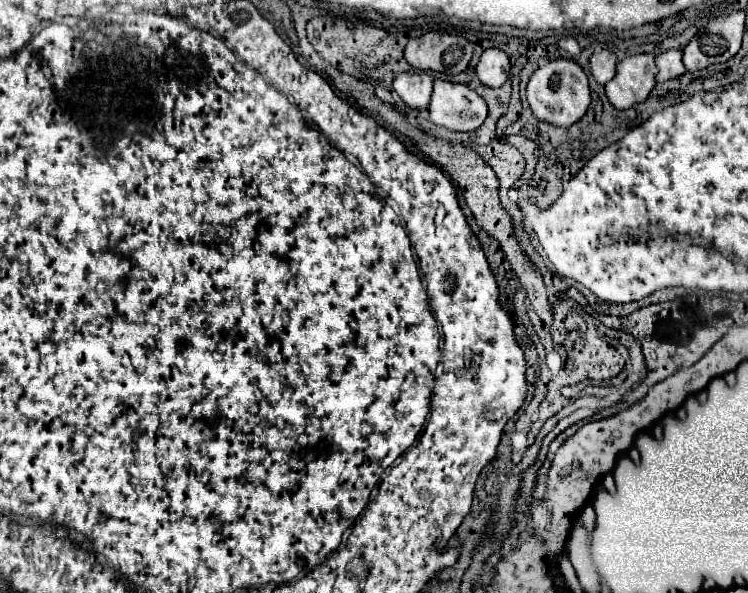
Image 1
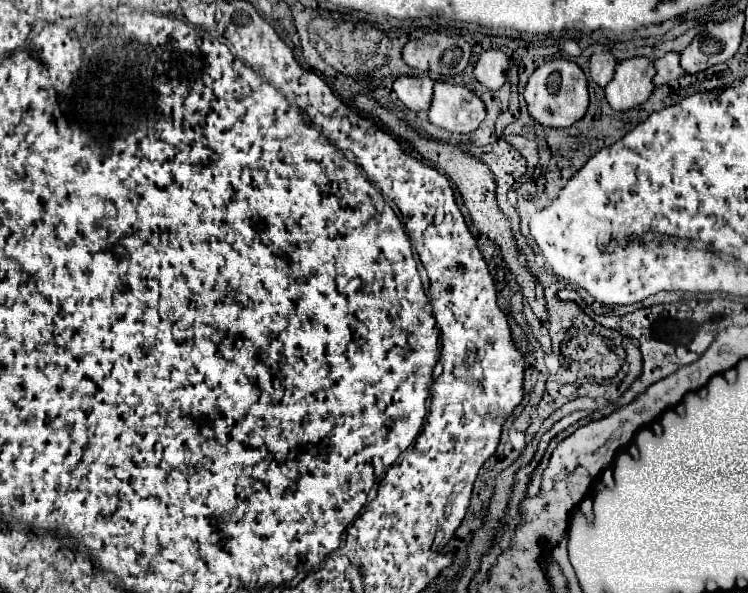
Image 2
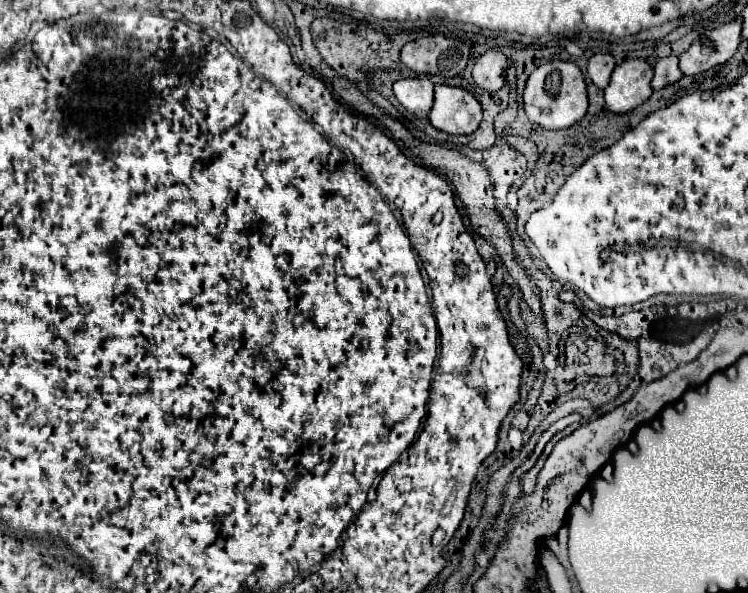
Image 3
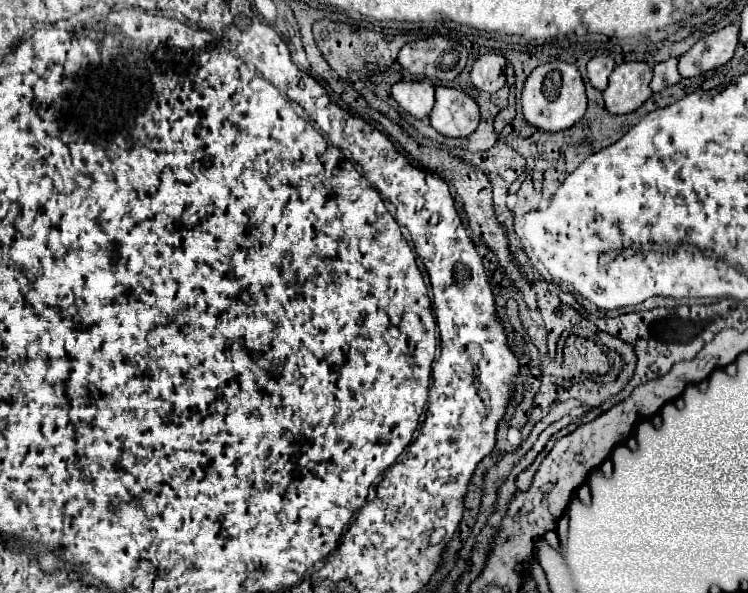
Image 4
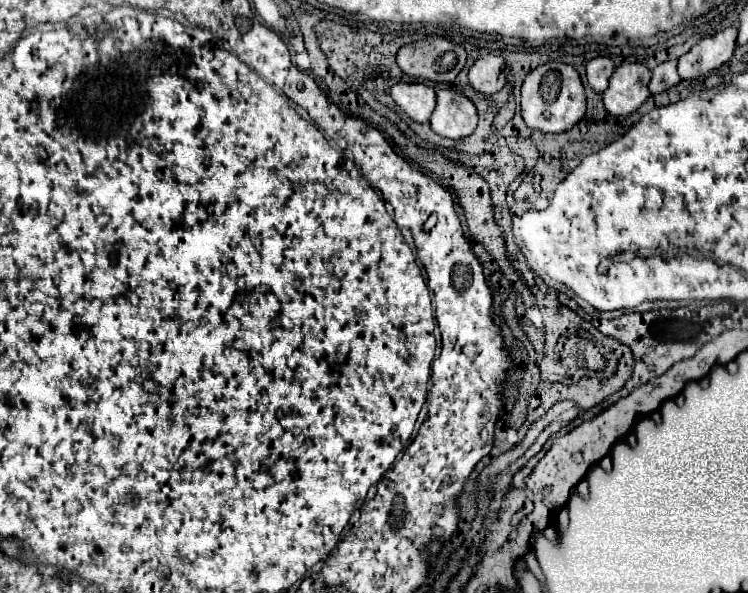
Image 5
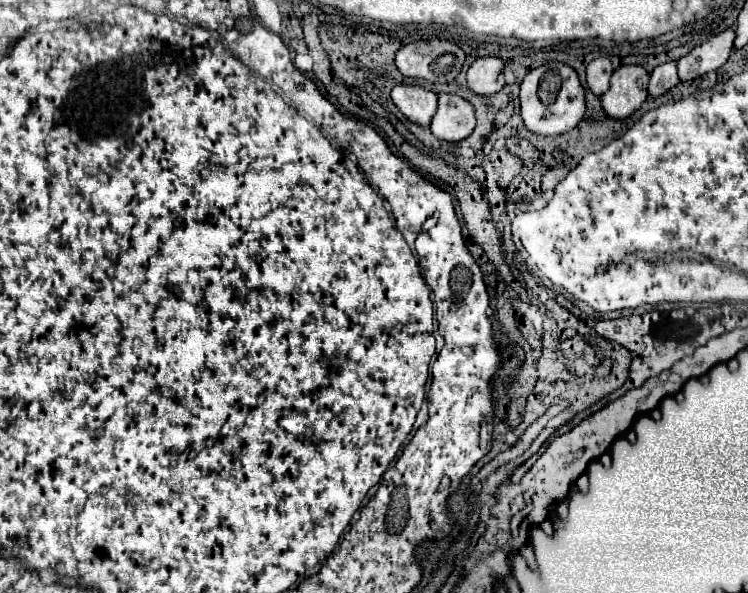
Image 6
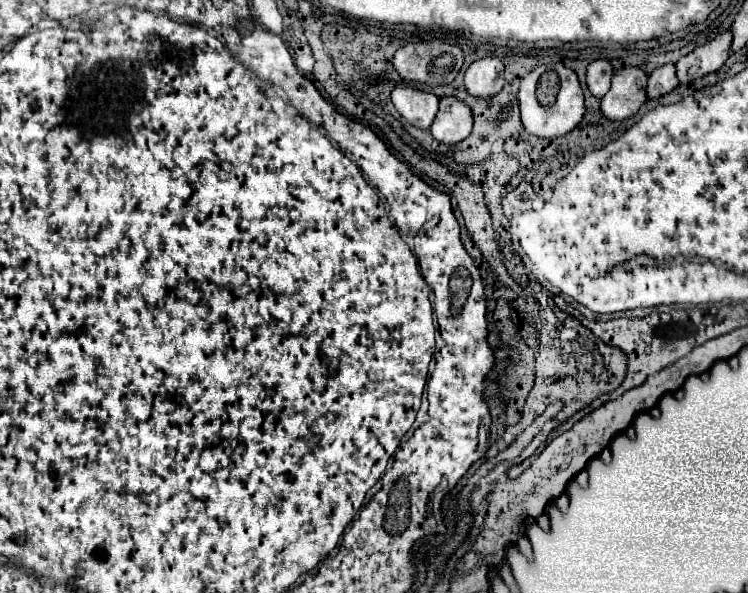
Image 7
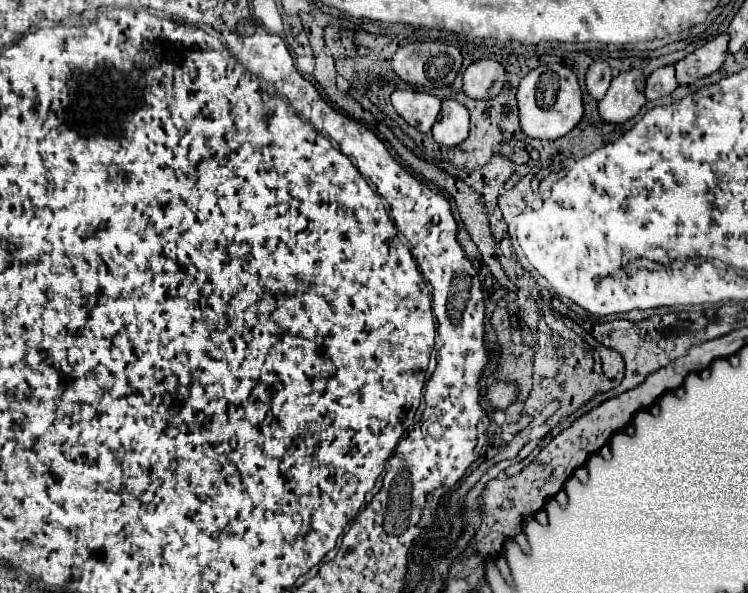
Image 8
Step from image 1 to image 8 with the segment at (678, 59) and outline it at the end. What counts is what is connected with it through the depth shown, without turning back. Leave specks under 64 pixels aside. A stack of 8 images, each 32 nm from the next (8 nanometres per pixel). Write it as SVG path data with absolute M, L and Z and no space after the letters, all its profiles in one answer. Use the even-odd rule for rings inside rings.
M664 66L664 68L654 70L652 76L646 80L644 94L648 100L656 100L656 98L670 94L676 86L678 86L678 82L674 78L674 66Z

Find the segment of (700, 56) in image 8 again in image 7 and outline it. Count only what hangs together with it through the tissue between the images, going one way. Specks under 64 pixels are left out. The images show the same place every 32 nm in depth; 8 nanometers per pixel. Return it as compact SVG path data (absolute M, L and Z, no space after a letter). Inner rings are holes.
M724 32L724 34L716 36L714 40L710 40L708 44L690 52L688 56L680 58L676 62L678 80L684 84L684 82L692 82L696 78L702 78L710 72L716 72L728 58L730 40L732 40L732 34Z

